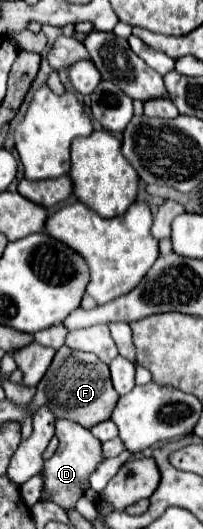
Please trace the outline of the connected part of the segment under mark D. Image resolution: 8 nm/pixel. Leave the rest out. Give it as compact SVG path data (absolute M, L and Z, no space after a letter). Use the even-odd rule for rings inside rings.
M57 420L55 428L57 428L55 436L59 438L59 448L49 460L45 460L45 468L43 468L45 482L43 482L41 498L59 504L67 512L75 510L75 506L81 498L87 498L91 504L95 504L99 494L93 488L89 488L89 476L97 470L97 466L101 462L105 462L103 450L101 450L101 440L95 438L87 428L83 428L75 422L69 422L69 420Z

